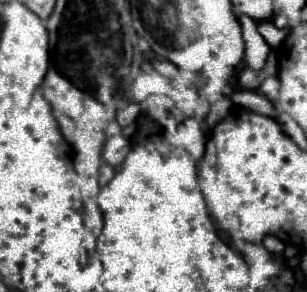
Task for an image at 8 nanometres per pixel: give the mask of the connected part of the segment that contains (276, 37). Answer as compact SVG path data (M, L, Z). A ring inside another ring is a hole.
M271 22L271 28L265 28L265 42L267 42L271 48L277 48L277 46L285 40L285 36L287 36L287 30L285 30L285 28L279 30L277 26L273 26L273 22Z

